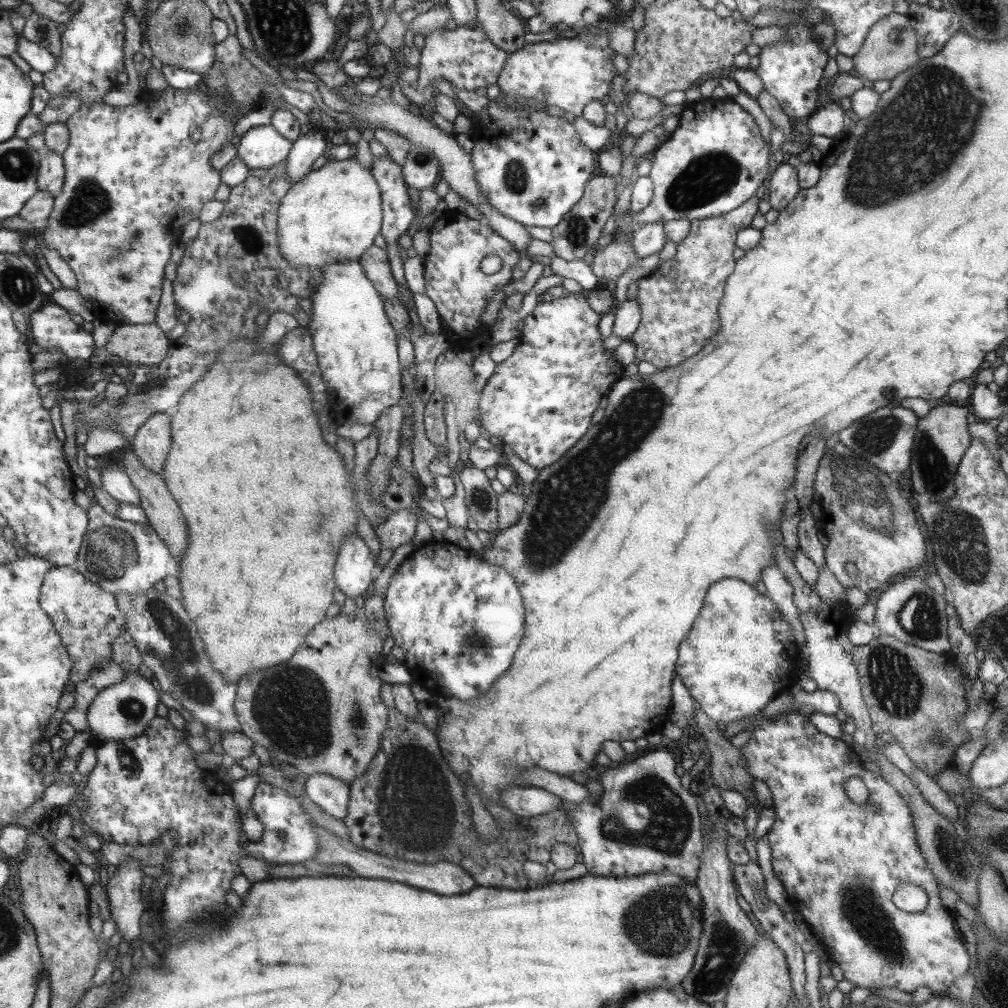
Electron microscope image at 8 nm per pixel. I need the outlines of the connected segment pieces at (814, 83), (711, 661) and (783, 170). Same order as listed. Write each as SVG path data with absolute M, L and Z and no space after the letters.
M795 23L781 28L785 29L788 41L762 48L758 54L760 66L755 72L762 79L765 91L776 98L784 113L790 119L804 121L808 118L808 114L812 114L818 106L820 80L822 80L824 66L827 66L828 56L826 52L820 50L818 42L814 42L812 32L814 24Z
M720 580L708 590L704 606L681 644L676 672L692 698L712 720L726 725L744 722L750 716L758 716L768 702L784 690L784 684L796 683L800 649L794 644L792 627L768 595L762 596L754 586L742 580Z
M786 162L775 166L771 174L769 184L766 187L766 198L772 208L783 210L789 202L799 193L801 186L798 181L798 173L794 167Z

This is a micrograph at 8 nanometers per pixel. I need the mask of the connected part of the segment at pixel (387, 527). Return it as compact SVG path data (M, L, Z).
M421 510L391 512L388 520L375 528L382 549L395 551L400 544L413 540L420 521L420 512Z

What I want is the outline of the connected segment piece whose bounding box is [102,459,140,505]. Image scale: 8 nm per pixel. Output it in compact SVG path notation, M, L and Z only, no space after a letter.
M110 459L110 464L102 472L103 487L122 503L133 505L140 504L139 490L132 484L125 468L115 464Z

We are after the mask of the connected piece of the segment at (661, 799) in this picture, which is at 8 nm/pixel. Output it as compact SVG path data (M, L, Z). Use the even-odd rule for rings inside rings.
M659 747L634 761L612 764L604 772L600 772L597 781L602 784L604 794L598 800L588 796L576 804L572 801L561 802L558 809L565 812L571 827L576 831L587 874L632 877L667 871L694 882L704 848L702 818L698 805L695 804L696 796L680 784L676 764L672 753Z

